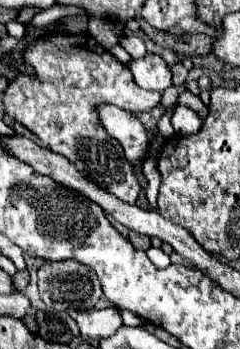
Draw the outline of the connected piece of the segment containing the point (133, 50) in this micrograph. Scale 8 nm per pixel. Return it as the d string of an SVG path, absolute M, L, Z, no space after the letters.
M121 37L119 43L125 47L125 51L131 55L131 59L141 59L147 55L147 49L139 37Z

